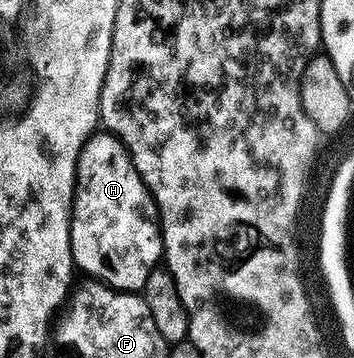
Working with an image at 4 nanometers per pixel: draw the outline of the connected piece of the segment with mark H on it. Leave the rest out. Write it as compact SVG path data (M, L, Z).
M94 132L77 160L73 217L69 220L73 263L90 278L123 293L144 290L147 275L163 257L161 223L153 194L143 183L125 144L114 133Z

